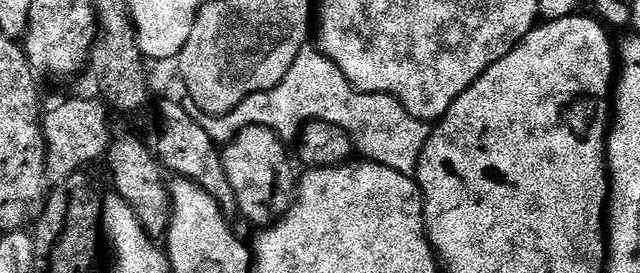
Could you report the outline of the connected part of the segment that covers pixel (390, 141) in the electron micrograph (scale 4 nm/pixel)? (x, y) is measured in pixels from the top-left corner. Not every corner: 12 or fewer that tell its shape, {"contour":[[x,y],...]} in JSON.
{"contour":[[317,46],[279,86],[191,118],[217,146],[247,126],[293,142],[313,120],[366,161],[416,173],[431,131],[394,96],[360,92]]}

